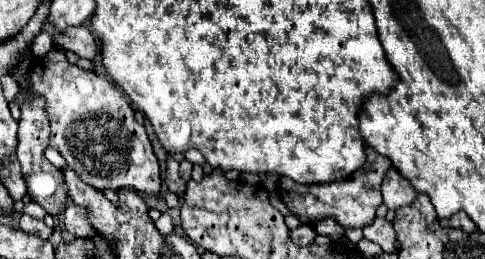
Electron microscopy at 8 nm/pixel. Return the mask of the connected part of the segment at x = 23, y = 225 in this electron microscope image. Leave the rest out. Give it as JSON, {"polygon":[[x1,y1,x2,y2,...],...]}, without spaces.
{"polygon":[[22,215,20,217,20,229,26,231,26,233,30,233,30,235,36,235,40,239,50,239,50,235,52,235,52,229,44,221,34,219,30,215]]}

